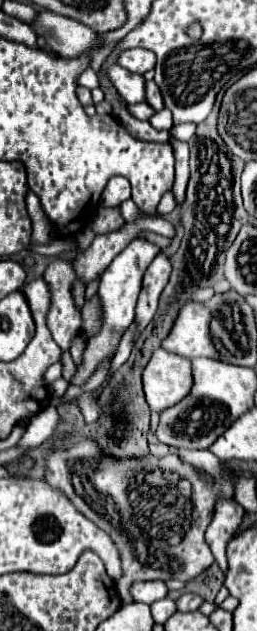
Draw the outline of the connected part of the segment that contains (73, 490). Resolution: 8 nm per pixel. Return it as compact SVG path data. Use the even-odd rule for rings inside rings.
M77 440L69 446L55 448L55 452L47 458L47 482L63 496L67 496L85 518L93 520L93 524L101 526L101 530L107 532L111 540L115 540L123 564L123 576L121 580L117 580L117 592L123 604L131 602L129 586L135 580L175 578L187 582L189 578L195 578L205 568L209 568L213 562L213 554L209 550L209 544L205 542L205 530L213 518L215 496L233 496L231 480L215 480L215 486L209 486L201 482L193 468L185 464L175 452L161 460L155 456L147 456L143 460L109 460L101 456L97 444L93 444L91 440ZM155 474L159 474L159 480L151 480Z

